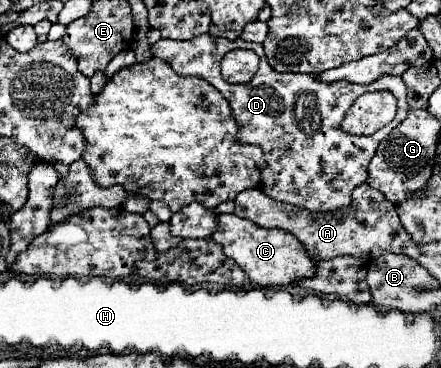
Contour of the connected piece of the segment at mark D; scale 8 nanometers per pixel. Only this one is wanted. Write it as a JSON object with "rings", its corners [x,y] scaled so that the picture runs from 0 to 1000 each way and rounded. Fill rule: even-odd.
{"rings":[[[451,95],[433,111],[392,111],[392,106],[365,106],[351,122],[342,122],[342,139],[351,155],[383,166],[383,177],[392,182],[392,193],[410,198],[410,204],[447,204],[460,209],[465,220],[474,220],[524,285],[524,313],[542,340],[542,383],[546,389],[569,389],[569,394],[587,394],[596,405],[596,427],[605,454],[592,465],[592,497],[587,514],[619,535],[624,546],[642,546],[642,552],[660,552],[701,573],[760,573],[769,563],[787,563],[796,552],[796,524],[810,503],[832,492],[832,448],[846,432],[864,378],[891,351],[900,345],[918,318],[923,318],[923,236],[909,220],[909,209],[864,209],[841,231],[805,231],[805,226],[787,226],[787,220],[760,220],[760,226],[728,226],[723,215],[714,215],[710,204],[692,204],[692,198],[628,198],[624,188],[615,188],[605,177],[605,155],[596,139],[596,122],[587,117],[560,117],[551,106],[533,106],[533,111],[515,111],[515,106],[497,106],[483,95]],[[528,133],[569,133],[592,155],[592,177],[587,193],[578,198],[578,209],[556,226],[556,231],[524,231],[515,226],[501,198],[497,198],[497,177],[501,160],[510,155],[510,144],[528,139]],[[837,247],[882,247],[896,258],[900,269],[900,313],[896,323],[873,340],[868,351],[859,351],[850,367],[841,372],[800,372],[773,356],[769,334],[782,318],[787,296],[800,285],[800,274]]]}

